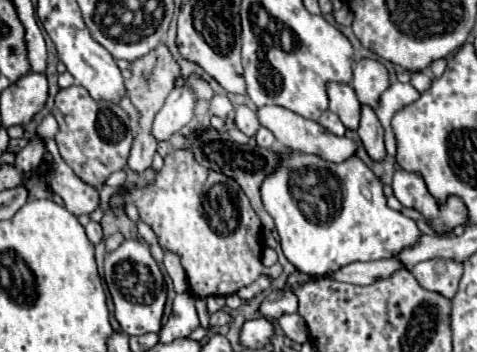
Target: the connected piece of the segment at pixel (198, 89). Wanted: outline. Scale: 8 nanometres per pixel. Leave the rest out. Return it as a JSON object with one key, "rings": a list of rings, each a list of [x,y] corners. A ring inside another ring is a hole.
{"rings":[[[196,75],[188,77],[184,81],[188,85],[186,87],[176,87],[168,95],[164,107],[154,117],[152,135],[156,137],[156,141],[168,141],[176,131],[180,131],[184,125],[188,125],[188,121],[194,115],[196,99],[206,99],[206,93],[210,89],[208,83],[204,83]]]}

